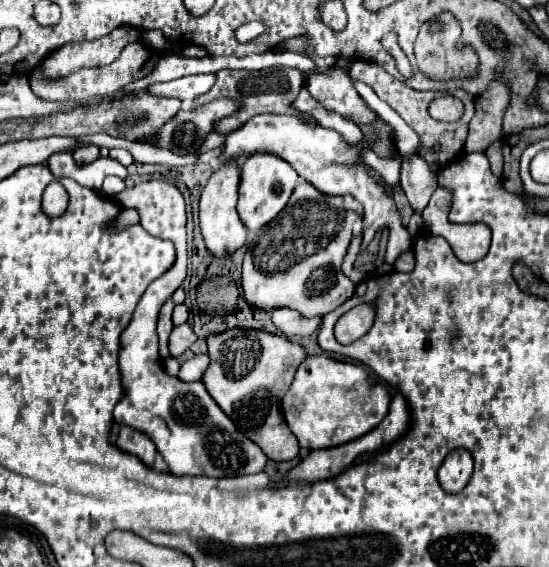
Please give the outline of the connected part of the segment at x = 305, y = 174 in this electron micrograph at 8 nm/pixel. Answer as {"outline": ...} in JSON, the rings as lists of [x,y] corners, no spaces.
{"outline":[[[255,115],[255,117],[251,117],[241,129],[237,129],[237,131],[231,131],[229,135],[227,135],[227,141],[225,141],[225,157],[223,159],[219,159],[221,163],[225,163],[225,161],[229,161],[229,159],[239,159],[239,161],[243,161],[245,157],[249,157],[249,155],[253,155],[253,153],[273,153],[273,155],[279,155],[281,159],[285,159],[287,163],[291,163],[291,167],[295,167],[295,171],[303,177],[303,179],[307,179],[313,187],[317,187],[319,191],[323,191],[323,193],[327,193],[327,195],[353,195],[357,201],[361,201],[363,203],[363,219],[365,219],[365,231],[363,231],[363,249],[369,245],[369,241],[373,239],[373,235],[377,233],[377,229],[379,227],[386,227],[389,228],[390,231],[396,232],[396,242],[392,242],[392,247],[393,247],[393,252],[390,252],[390,244],[387,243],[387,248],[386,248],[386,254],[385,254],[385,261],[386,261],[386,255],[390,255],[388,258],[388,264],[393,265],[394,262],[396,261],[397,257],[403,251],[407,251],[407,249],[411,249],[411,241],[413,241],[413,237],[409,235],[409,231],[403,227],[403,223],[401,223],[401,215],[399,215],[399,211],[397,211],[397,205],[395,205],[395,201],[391,199],[391,195],[389,195],[389,191],[387,191],[387,187],[383,185],[383,183],[379,183],[373,175],[371,175],[371,169],[361,161],[361,149],[363,147],[371,147],[373,145],[373,141],[377,139],[377,133],[375,133],[375,129],[371,129],[367,135],[363,135],[363,141],[361,141],[361,145],[357,145],[355,149],[341,137],[341,133],[337,133],[335,129],[327,129],[327,127],[321,127],[321,125],[315,125],[315,123],[307,123],[307,121],[303,121],[303,119],[299,119],[299,117],[295,117],[295,115]]]}

